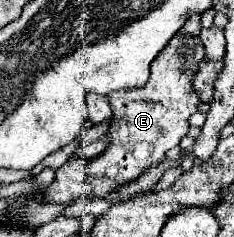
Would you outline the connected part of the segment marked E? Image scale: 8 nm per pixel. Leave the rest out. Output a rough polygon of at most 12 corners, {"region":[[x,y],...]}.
{"region":[[189,28],[139,90],[109,94],[109,146],[69,158],[41,202],[105,196],[179,146],[205,58]]}

